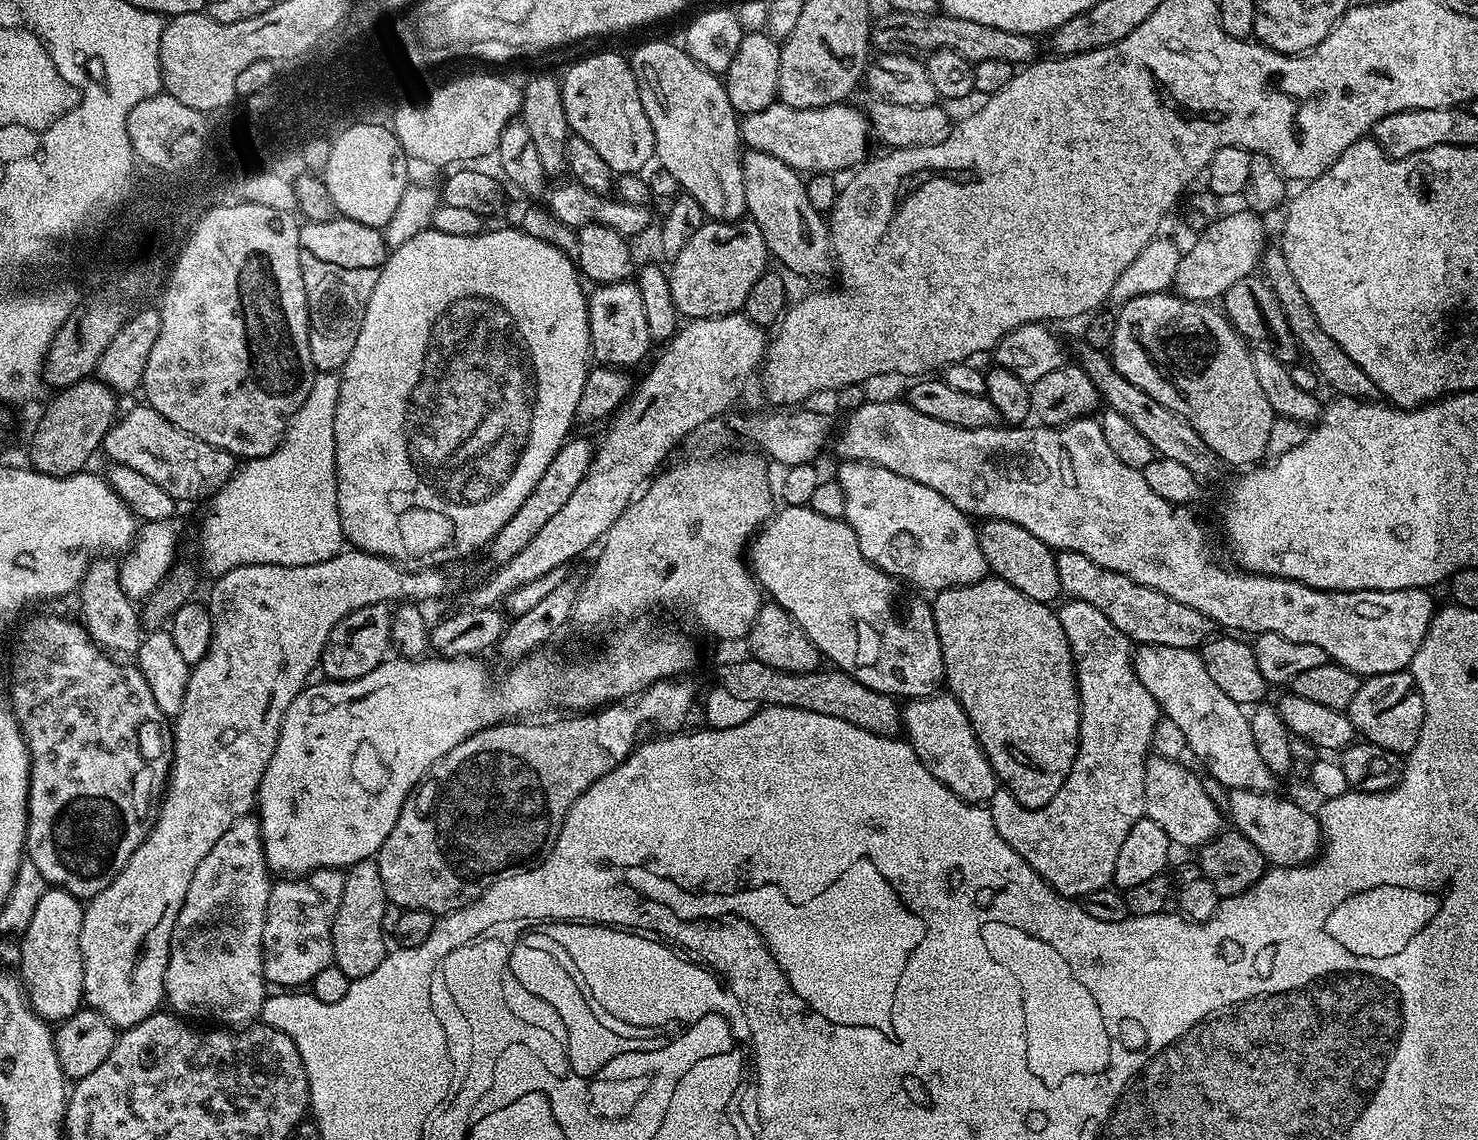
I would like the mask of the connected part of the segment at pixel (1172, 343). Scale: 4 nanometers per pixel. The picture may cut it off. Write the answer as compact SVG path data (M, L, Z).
M1168 290L1130 298L1119 305L1116 312L1110 359L1138 390L1150 394L1154 402L1162 402L1166 410L1174 410L1174 414L1190 422L1190 426L1198 430L1198 438L1206 442L1220 462L1252 466L1265 459L1274 419L1270 398L1266 398L1258 374L1254 374L1249 345L1219 307L1198 300L1184 300Z

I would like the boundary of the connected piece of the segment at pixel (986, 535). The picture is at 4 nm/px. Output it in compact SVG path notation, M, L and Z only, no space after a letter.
M985 520L979 525L976 537L991 575L1010 582L1010 586L1022 590L1026 598L1034 598L1043 604L1051 605L1052 599L1061 595L1056 552L1046 542L1034 538L1030 530L1022 530L1022 526L1005 520Z

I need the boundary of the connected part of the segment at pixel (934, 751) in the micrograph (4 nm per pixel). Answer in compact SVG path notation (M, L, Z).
M950 694L925 696L923 700L908 700L902 708L902 732L906 742L914 750L914 754L942 782L955 796L966 801L967 804L987 805L994 798L998 781L986 754L980 749L978 738L970 726L970 718L962 710L962 706Z

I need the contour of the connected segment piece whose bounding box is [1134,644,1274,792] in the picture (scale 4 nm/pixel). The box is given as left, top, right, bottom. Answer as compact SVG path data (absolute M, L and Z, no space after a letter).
M1142 644L1135 649L1134 663L1136 665L1136 673L1142 682L1142 686L1146 686L1146 690L1150 690L1150 694L1154 698L1154 702L1158 702L1161 713L1165 717L1173 720L1175 725L1182 730L1182 734L1186 736L1186 742L1191 755L1195 755L1197 760L1204 764L1204 768L1217 780L1217 785L1223 786L1225 789L1241 788L1242 790L1254 790L1255 792L1272 792L1274 786L1274 777L1272 771L1266 766L1266 762L1262 762L1262 757L1258 754L1258 746L1254 746L1254 734L1250 730L1250 719L1246 715L1245 709L1241 705L1230 702L1230 698L1226 698L1226 694L1222 694L1222 690L1218 690L1214 678L1210 678L1210 674L1206 671L1206 666L1202 662L1199 651L1190 648L1175 648L1174 646L1158 646L1157 644Z

